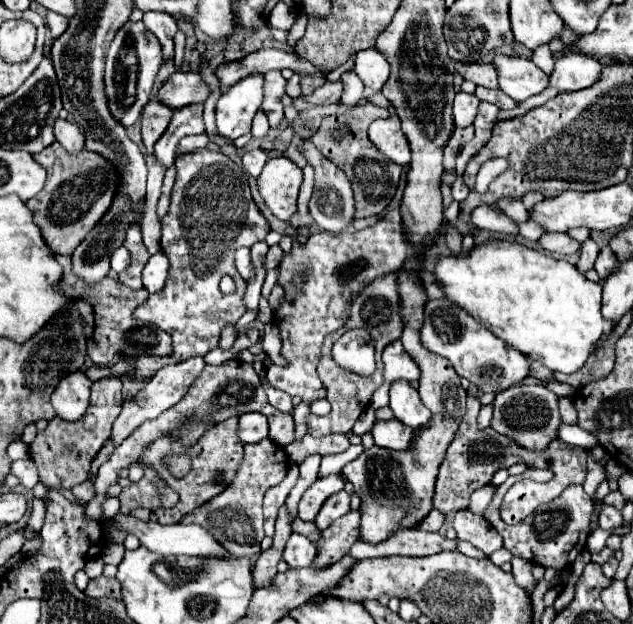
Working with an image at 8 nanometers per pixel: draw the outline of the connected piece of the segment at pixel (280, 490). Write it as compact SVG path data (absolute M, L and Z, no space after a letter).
M290 464L284 480L266 492L266 496L264 496L264 530L266 530L266 536L274 534L274 522L276 522L278 508L284 504L288 492L296 484L296 480L298 480L298 464Z

